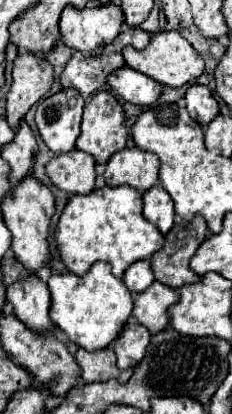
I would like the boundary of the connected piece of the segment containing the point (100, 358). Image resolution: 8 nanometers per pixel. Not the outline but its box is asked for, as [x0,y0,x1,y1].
[74,348,120,386]

